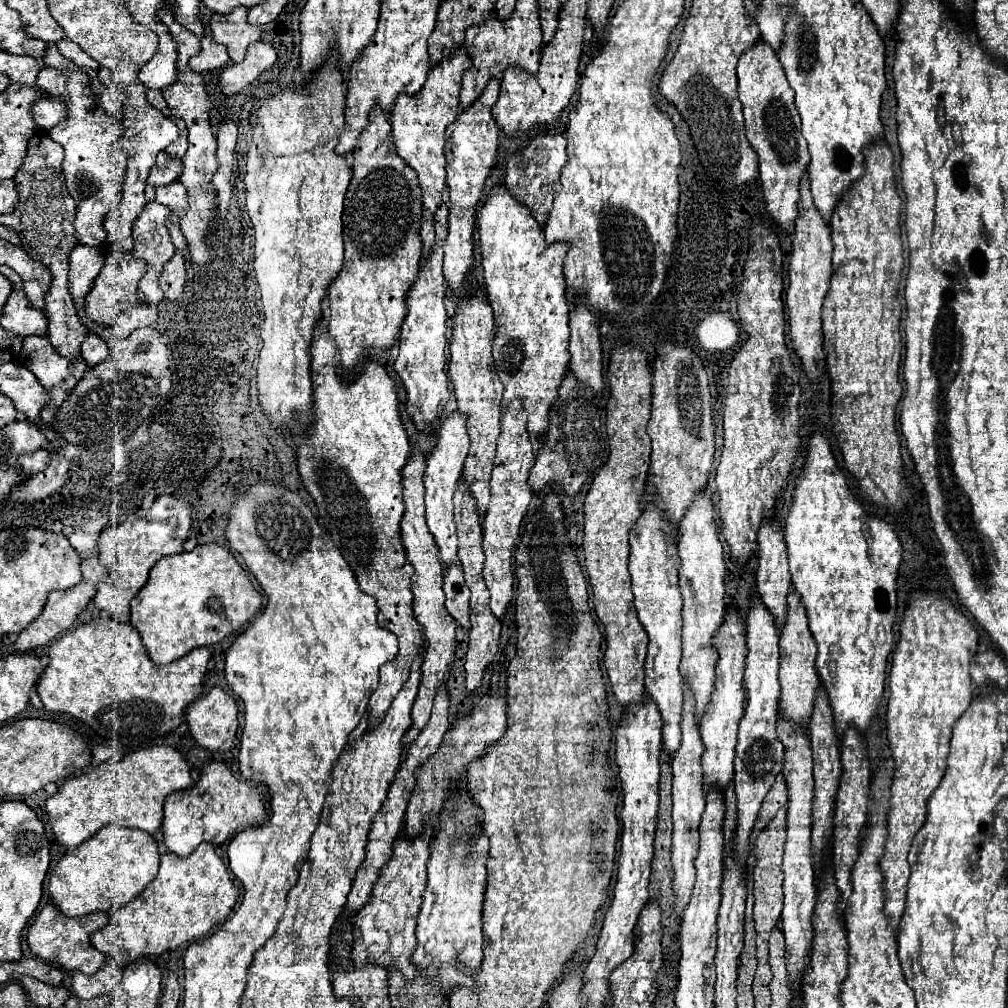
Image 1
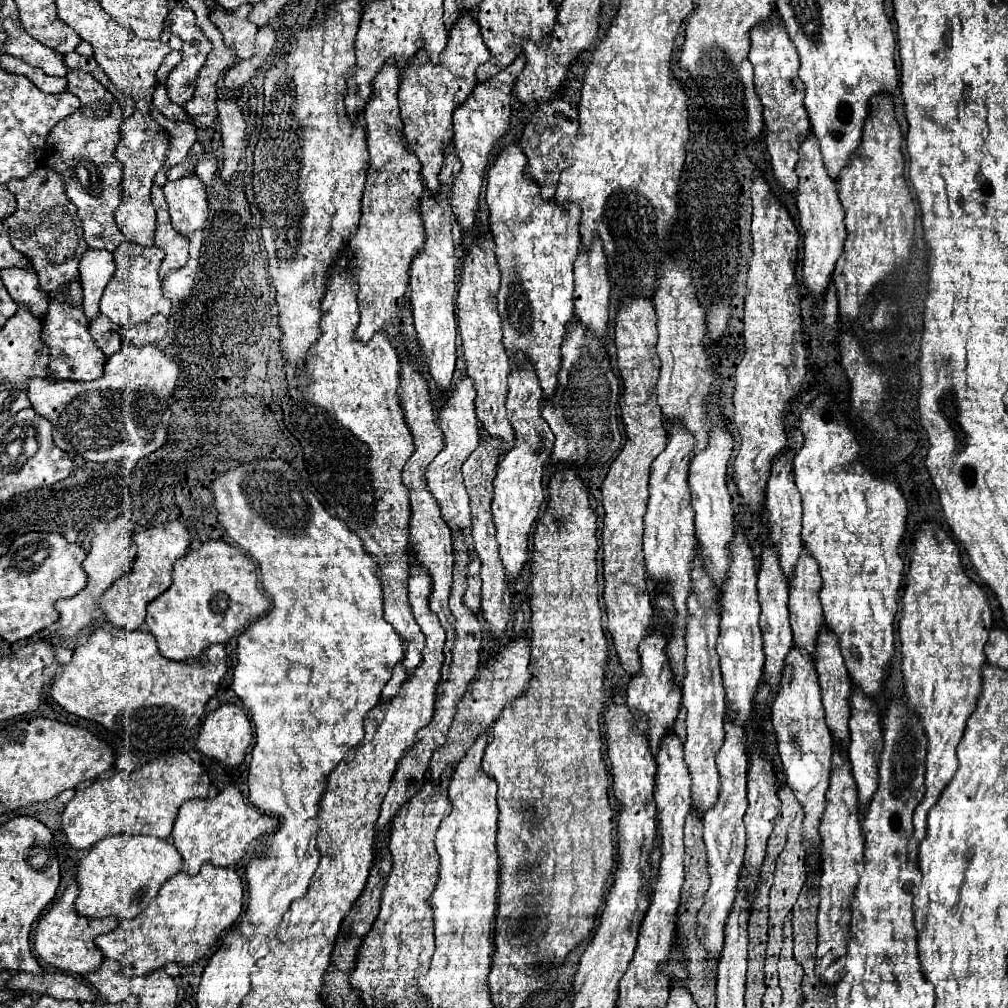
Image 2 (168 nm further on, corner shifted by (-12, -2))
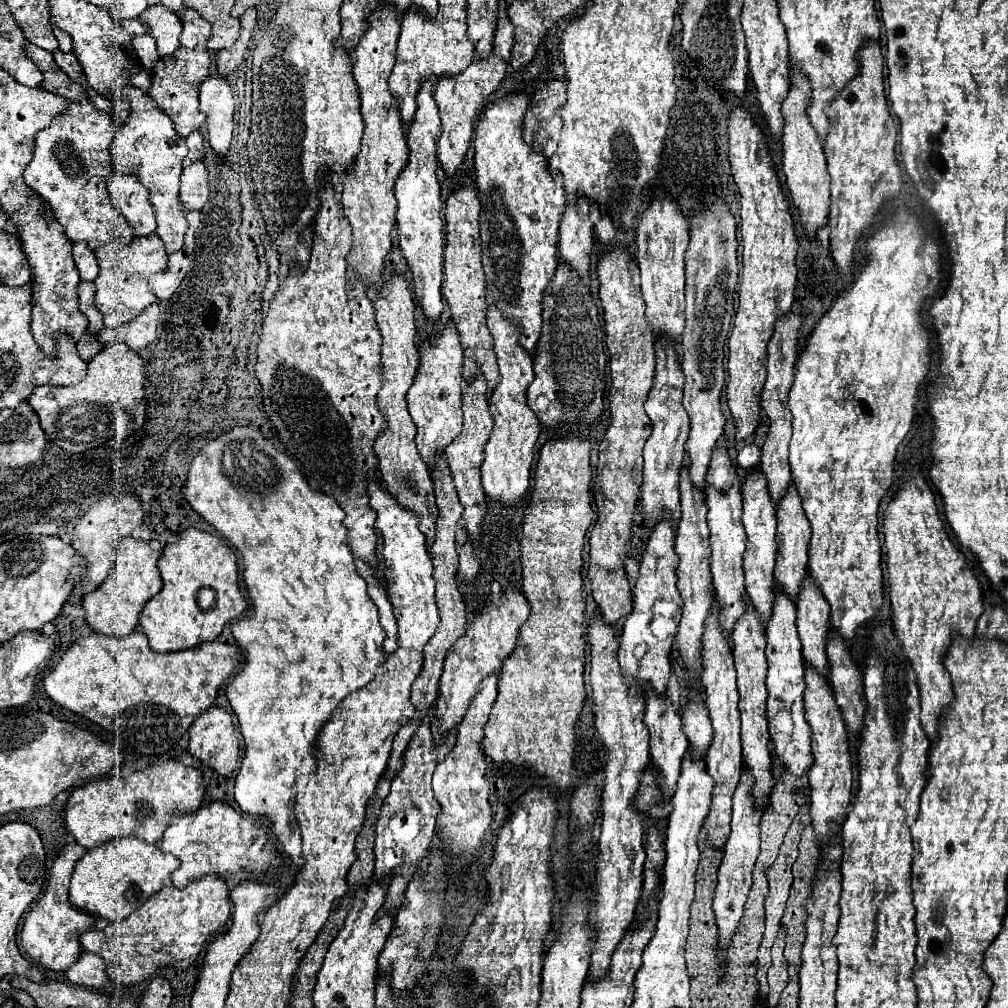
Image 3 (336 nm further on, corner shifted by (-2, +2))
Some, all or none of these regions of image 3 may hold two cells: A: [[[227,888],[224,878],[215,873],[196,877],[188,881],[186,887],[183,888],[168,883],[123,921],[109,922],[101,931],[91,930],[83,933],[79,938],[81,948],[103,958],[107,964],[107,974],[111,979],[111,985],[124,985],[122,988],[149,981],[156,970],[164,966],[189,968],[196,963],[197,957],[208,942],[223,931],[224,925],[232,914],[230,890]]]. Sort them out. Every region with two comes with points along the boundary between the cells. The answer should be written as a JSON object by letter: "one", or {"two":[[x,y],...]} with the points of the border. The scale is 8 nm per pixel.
{"A":"one"}

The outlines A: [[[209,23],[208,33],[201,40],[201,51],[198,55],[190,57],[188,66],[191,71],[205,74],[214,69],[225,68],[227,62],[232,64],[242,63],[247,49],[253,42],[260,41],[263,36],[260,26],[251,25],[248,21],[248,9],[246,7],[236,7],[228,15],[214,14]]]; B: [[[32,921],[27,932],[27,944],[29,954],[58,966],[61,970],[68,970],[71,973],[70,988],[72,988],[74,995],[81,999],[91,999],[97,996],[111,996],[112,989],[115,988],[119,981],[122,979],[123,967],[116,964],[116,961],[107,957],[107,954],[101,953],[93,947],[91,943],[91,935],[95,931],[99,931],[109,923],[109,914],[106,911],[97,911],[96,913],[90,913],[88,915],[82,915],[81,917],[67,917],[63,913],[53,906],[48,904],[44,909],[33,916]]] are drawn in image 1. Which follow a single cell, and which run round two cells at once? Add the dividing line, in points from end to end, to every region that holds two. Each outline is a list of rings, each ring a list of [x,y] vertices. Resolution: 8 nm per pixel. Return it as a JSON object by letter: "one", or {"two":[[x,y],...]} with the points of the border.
{"A":{"two":[[210,32],[212,38],[226,48],[230,60]]},"B":{"two":[[108,958],[104,965],[93,974],[85,974],[79,970],[74,970],[71,973]]}}

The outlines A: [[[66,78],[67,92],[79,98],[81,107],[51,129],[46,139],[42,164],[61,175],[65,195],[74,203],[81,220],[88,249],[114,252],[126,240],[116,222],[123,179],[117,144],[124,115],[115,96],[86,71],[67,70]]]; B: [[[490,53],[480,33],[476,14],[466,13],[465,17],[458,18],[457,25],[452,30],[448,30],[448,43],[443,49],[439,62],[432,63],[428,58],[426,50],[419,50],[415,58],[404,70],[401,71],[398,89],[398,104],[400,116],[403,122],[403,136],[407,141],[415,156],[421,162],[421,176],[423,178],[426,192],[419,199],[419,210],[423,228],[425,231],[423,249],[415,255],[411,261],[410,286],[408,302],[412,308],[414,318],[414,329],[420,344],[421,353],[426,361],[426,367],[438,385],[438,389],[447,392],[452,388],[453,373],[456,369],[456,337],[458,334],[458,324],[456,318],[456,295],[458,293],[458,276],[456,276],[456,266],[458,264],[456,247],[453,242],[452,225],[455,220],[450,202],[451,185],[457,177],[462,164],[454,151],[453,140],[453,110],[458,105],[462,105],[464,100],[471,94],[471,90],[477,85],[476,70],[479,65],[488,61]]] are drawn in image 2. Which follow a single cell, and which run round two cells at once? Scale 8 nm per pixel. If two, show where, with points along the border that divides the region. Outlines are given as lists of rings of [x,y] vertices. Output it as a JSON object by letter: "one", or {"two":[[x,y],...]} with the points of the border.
{"A":"one","B":{"two":[[452,144],[443,150],[444,161],[437,175],[438,190],[435,193],[427,191]]}}

